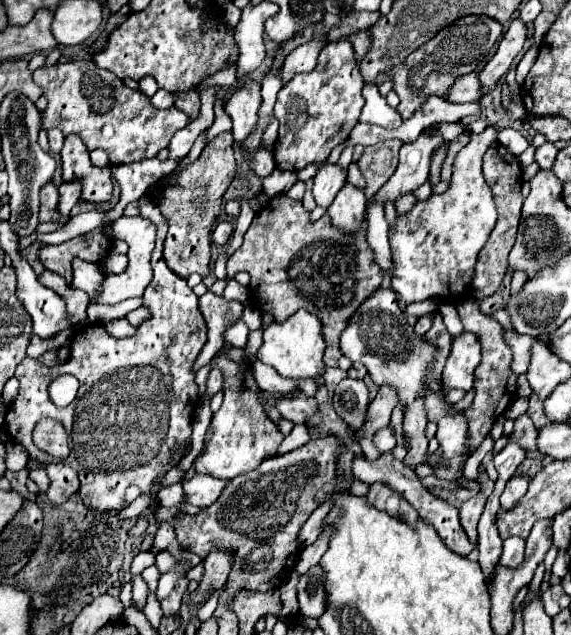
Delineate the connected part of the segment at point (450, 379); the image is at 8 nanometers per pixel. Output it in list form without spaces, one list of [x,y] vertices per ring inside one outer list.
[[[463,332],[453,338],[451,354],[447,358],[445,370],[443,370],[443,388],[461,388],[471,390],[473,388],[473,372],[481,360],[481,346],[477,346],[477,338],[473,334]]]

